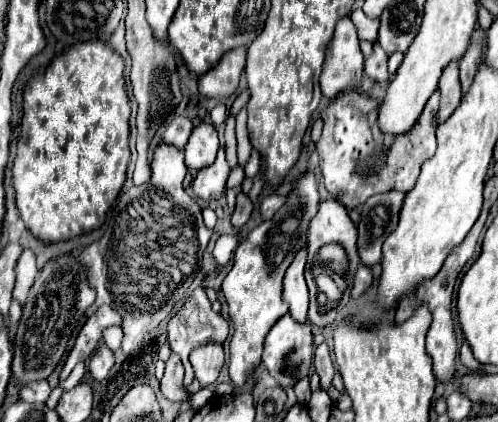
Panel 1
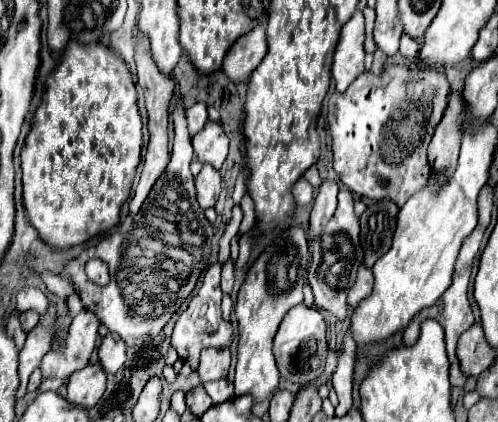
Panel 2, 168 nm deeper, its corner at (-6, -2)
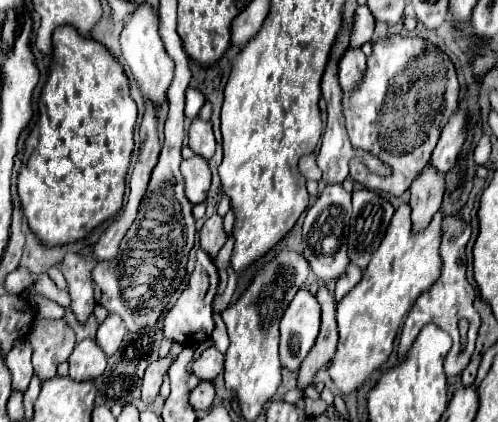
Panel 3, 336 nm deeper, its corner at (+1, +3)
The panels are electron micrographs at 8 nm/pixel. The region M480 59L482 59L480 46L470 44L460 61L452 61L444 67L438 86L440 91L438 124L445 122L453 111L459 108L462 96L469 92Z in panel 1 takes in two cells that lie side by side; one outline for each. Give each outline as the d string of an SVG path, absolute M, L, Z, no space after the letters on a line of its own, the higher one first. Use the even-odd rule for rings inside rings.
M470 44L469 48L463 55L463 58L458 61L460 65L460 84L462 96L467 95L469 88L475 78L475 73L478 67L478 63L482 59L480 46Z
M452 61L444 67L439 80L440 109L437 115L438 124L445 122L455 109L459 108L462 101L460 84L460 65Z

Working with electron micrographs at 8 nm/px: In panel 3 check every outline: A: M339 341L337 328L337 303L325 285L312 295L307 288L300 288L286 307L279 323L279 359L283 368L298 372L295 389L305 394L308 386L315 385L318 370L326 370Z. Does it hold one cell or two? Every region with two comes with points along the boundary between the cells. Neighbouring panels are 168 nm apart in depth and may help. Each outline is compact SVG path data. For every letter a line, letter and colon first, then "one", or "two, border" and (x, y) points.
A: two, border (315, 295), (320, 309), (320, 325), (314, 345), (299, 364), (298, 370)

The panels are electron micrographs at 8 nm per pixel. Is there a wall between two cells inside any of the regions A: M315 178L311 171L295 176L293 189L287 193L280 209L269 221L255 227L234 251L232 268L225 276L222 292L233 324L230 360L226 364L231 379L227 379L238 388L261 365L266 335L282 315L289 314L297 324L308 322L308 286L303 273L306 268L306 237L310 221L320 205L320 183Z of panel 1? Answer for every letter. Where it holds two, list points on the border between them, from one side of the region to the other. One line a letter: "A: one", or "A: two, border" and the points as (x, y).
A: two, border (304, 247), (296, 253), (285, 269), (281, 282), (281, 299), (288, 313)

